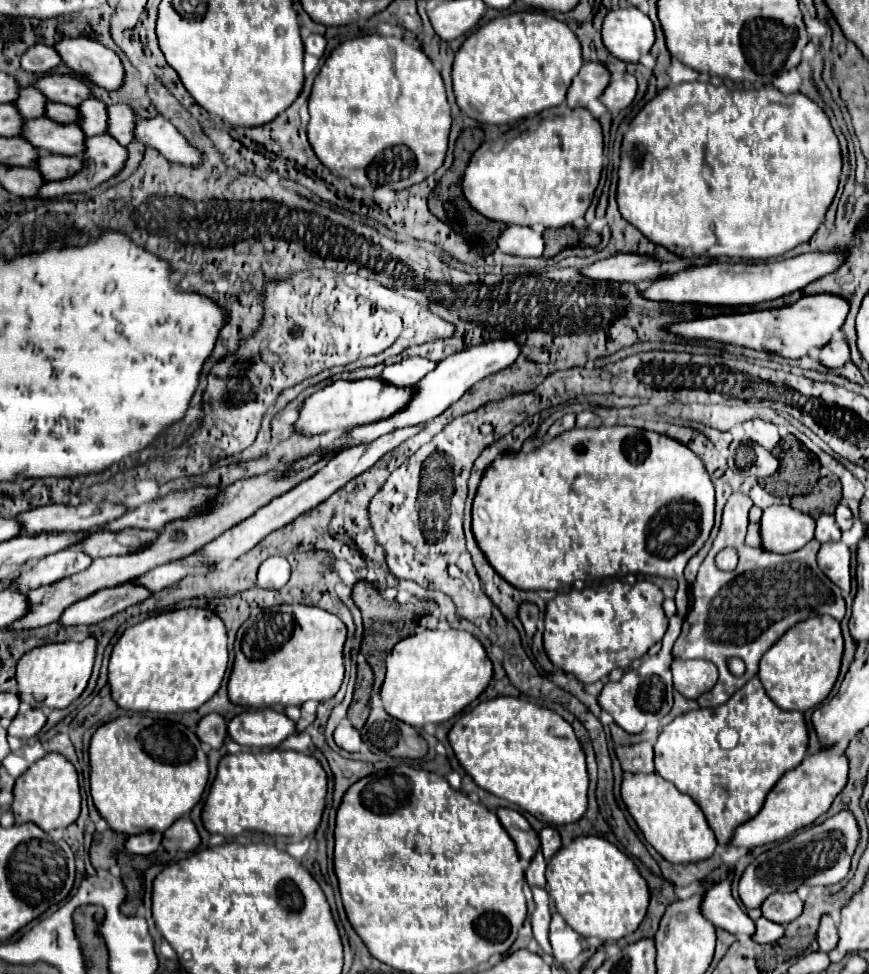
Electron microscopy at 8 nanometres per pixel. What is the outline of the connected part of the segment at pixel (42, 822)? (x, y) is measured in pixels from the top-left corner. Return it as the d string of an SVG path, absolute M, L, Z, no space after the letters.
M46 754L42 760L34 762L14 784L12 814L16 824L34 822L44 832L66 828L76 822L80 814L80 788L74 766L62 754Z

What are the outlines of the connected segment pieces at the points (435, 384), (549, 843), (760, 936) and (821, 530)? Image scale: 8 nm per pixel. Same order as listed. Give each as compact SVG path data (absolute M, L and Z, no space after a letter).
M494 340L494 342L488 342L488 344L480 344L480 346L472 346L468 350L462 350L446 360L442 360L432 372L428 372L424 378L420 378L416 384L414 384L414 392L412 392L412 398L410 402L398 410L396 414L392 414L390 418L384 418L384 420L378 420L378 422L372 422L372 424L364 424L364 426L356 426L356 428L350 428L346 432L342 432L338 438L326 442L324 446L320 446L318 450L314 450L312 454L292 462L288 466L290 472L300 472L300 470L306 470L314 464L318 464L326 452L340 452L340 450L346 450L346 448L352 448L352 446L358 446L358 444L370 444L374 442L376 438L384 436L384 434L390 434L398 428L408 428L408 426L418 426L422 422L428 422L432 420L434 416L442 414L452 402L460 400L460 396L470 388L474 386L476 382L480 382L482 378L502 370L502 368L508 368L510 364L516 362L520 354L520 346L512 340Z
M546 826L546 828L542 828L542 832L538 834L538 840L540 840L540 850L542 850L542 854L544 854L544 858L546 858L546 862L560 850L560 834L552 828L552 826Z
M758 918L756 920L756 932L752 934L752 940L758 944L772 944L782 936L782 932L784 932L784 926L770 922L766 918Z
M820 514L820 518L816 520L816 540L818 540L818 542L840 540L840 528L838 528L834 516L830 516L830 514Z

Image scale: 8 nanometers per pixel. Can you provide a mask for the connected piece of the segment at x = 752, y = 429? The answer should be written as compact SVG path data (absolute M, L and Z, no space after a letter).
M754 418L754 420L744 422L744 430L746 430L746 436L748 436L750 440L758 442L760 446L764 446L764 448L768 448L768 450L772 450L772 448L780 442L778 428L776 428L772 422Z

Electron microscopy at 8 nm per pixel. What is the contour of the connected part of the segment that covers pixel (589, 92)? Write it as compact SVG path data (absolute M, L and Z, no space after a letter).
M598 62L584 64L568 88L566 104L570 108L586 106L592 98L598 98L604 92L608 80L610 80L610 72L602 64Z

